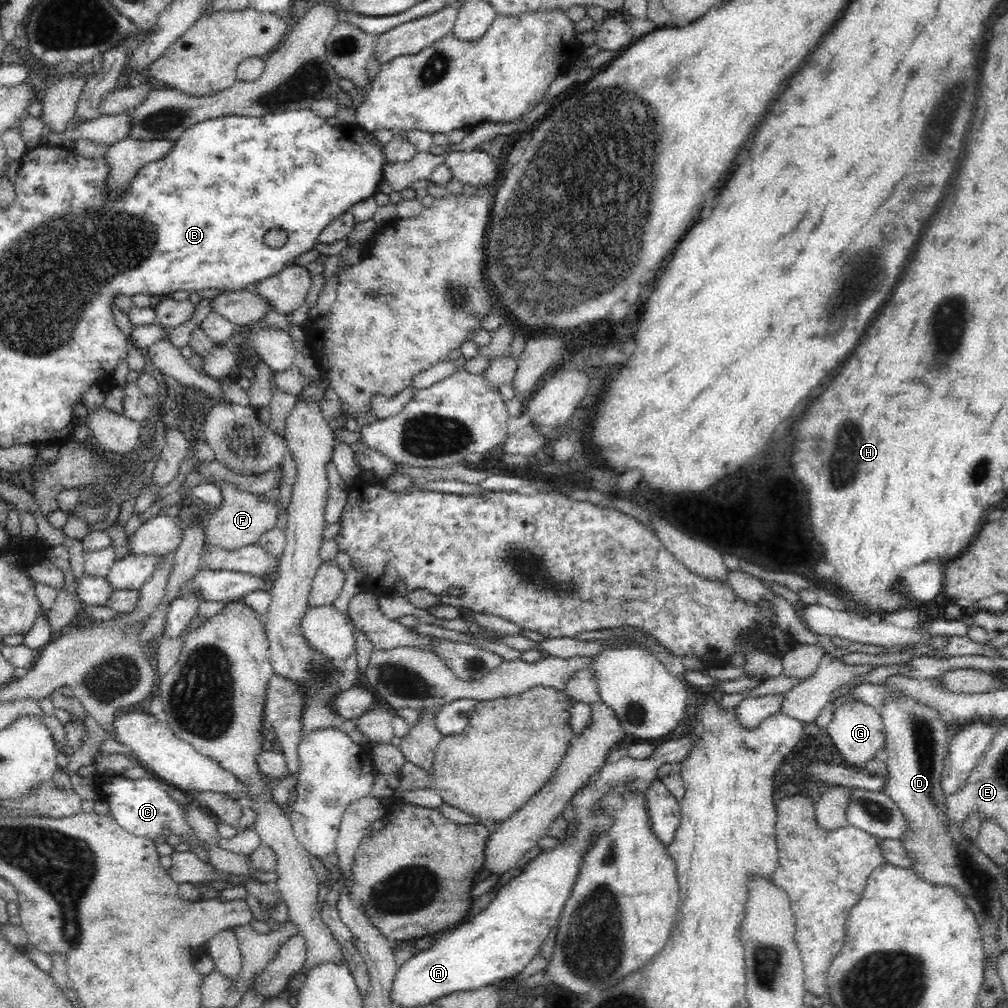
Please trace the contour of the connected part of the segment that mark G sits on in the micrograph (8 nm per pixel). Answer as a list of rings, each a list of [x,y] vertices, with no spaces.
[[[858,701],[844,703],[834,714],[827,732],[836,750],[854,769],[863,769],[864,765],[878,753],[885,750],[885,730],[880,711]]]

